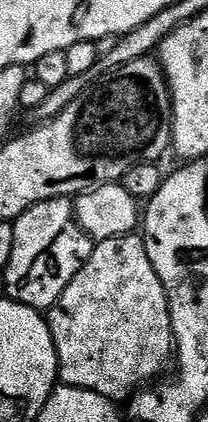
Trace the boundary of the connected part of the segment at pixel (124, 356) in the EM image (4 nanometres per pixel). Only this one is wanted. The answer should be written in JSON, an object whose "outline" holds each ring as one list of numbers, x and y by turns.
{"outline":[[120,236,99,242,73,280,76,285,70,282,64,289,68,297,63,294,60,297,64,305,53,308,50,313,59,380,65,385,89,389,109,399,127,398,141,383,151,382,160,364,167,359,168,352,173,352,174,334,168,292,148,260,146,247,136,245,136,241,120,245]]}

